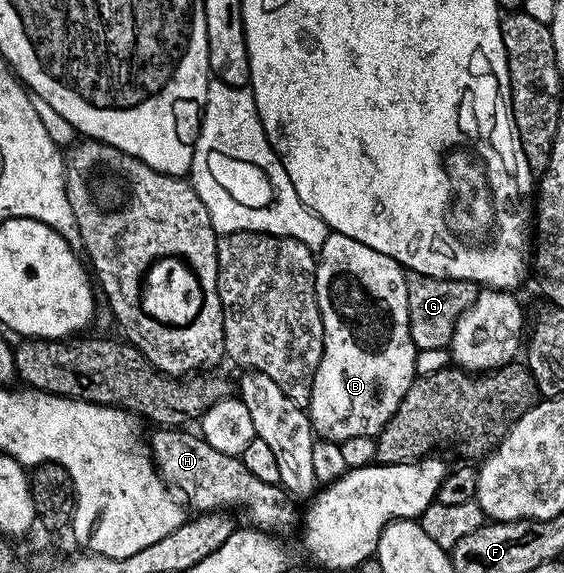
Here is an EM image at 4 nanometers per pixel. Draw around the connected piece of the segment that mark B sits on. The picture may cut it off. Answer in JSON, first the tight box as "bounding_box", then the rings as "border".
{"bounding_box":[307,232,418,443],"border":[[[330,232],[316,258],[315,291],[325,342],[307,406],[313,432],[318,438],[338,443],[355,436],[376,438],[391,415],[395,415],[417,377],[415,359],[418,350],[411,339],[409,326],[407,273],[399,262],[391,259],[391,255],[383,255],[383,251],[375,251],[375,247],[367,247],[367,243],[359,243],[359,239],[351,239],[342,233]]]}

